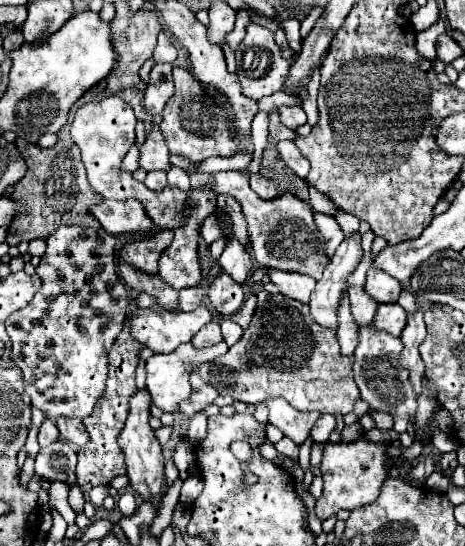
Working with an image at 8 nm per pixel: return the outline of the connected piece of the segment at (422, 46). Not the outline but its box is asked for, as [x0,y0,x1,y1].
[416,17,445,60]

